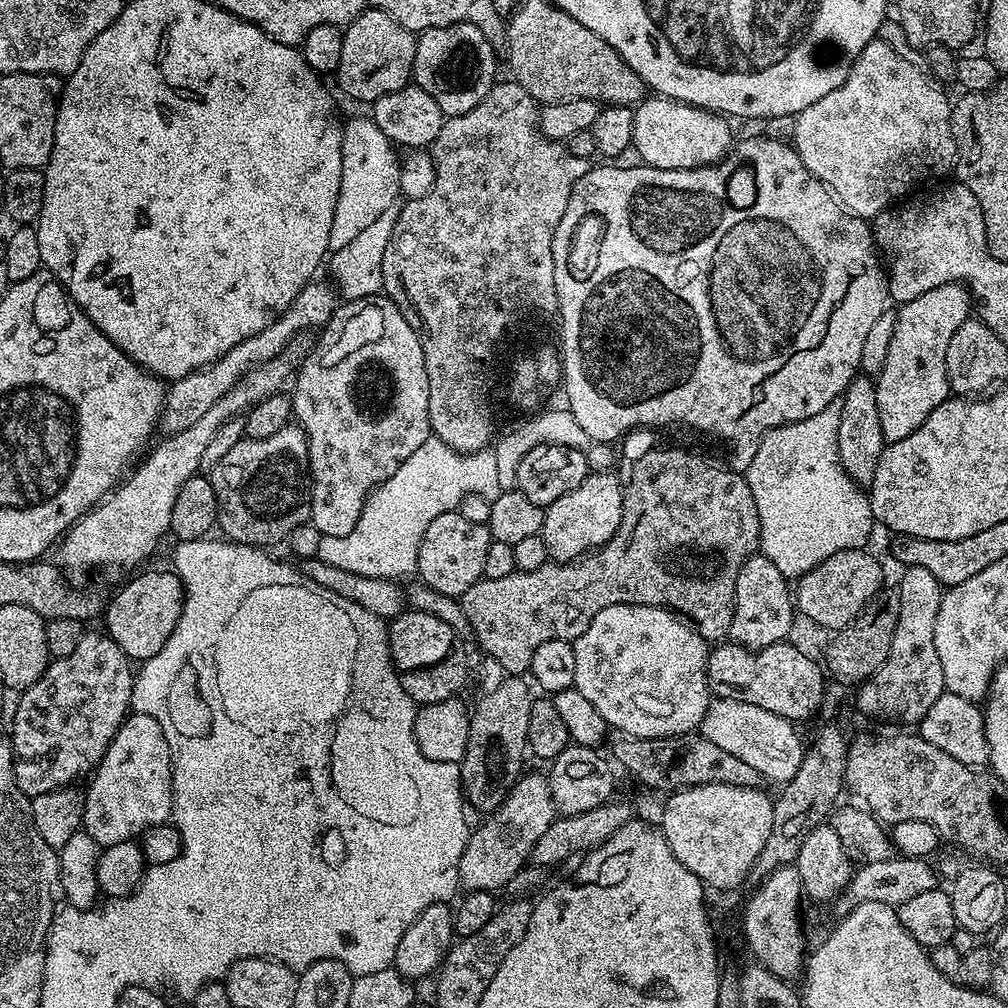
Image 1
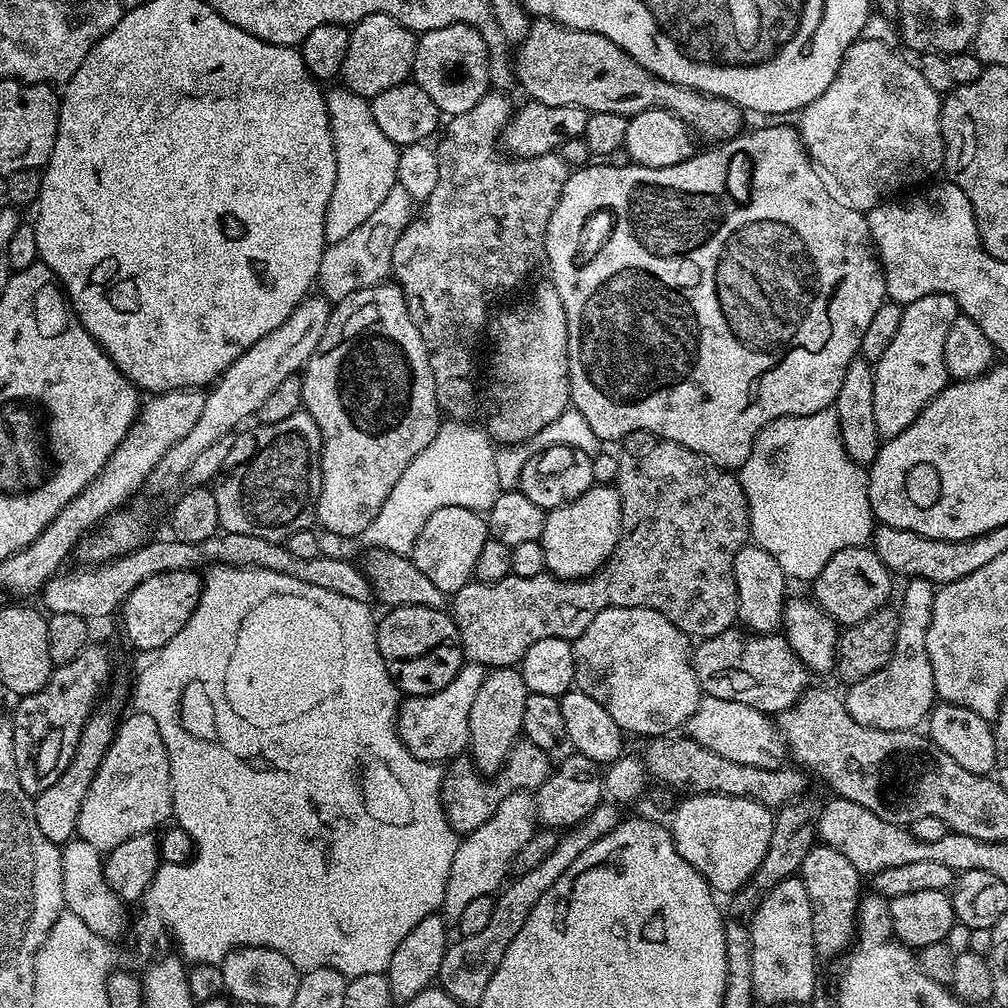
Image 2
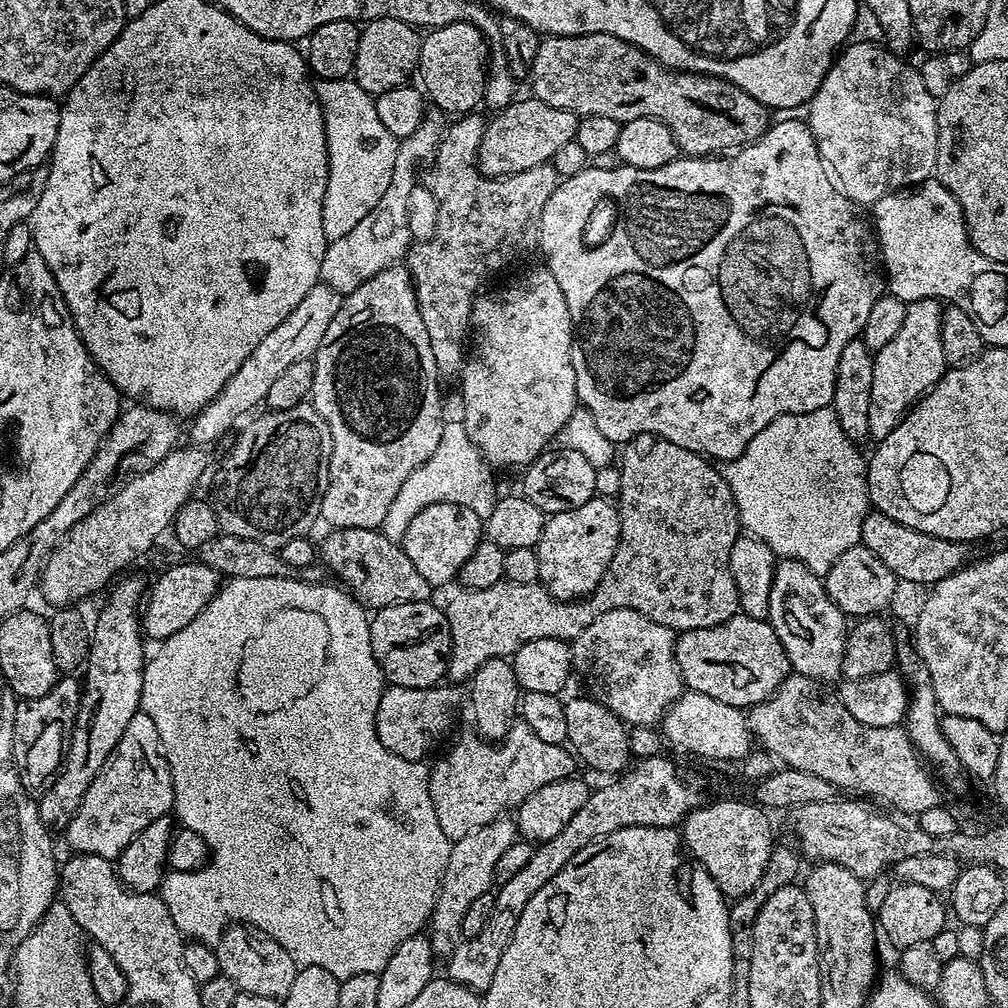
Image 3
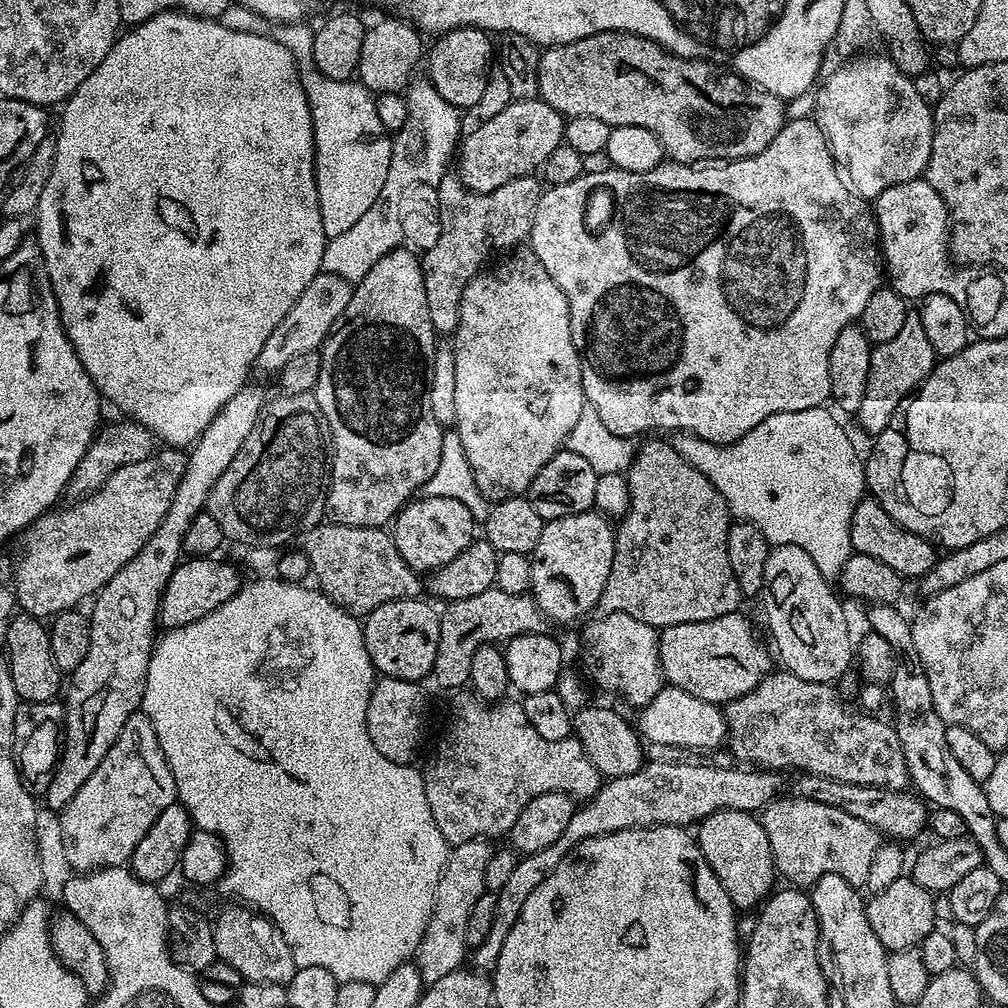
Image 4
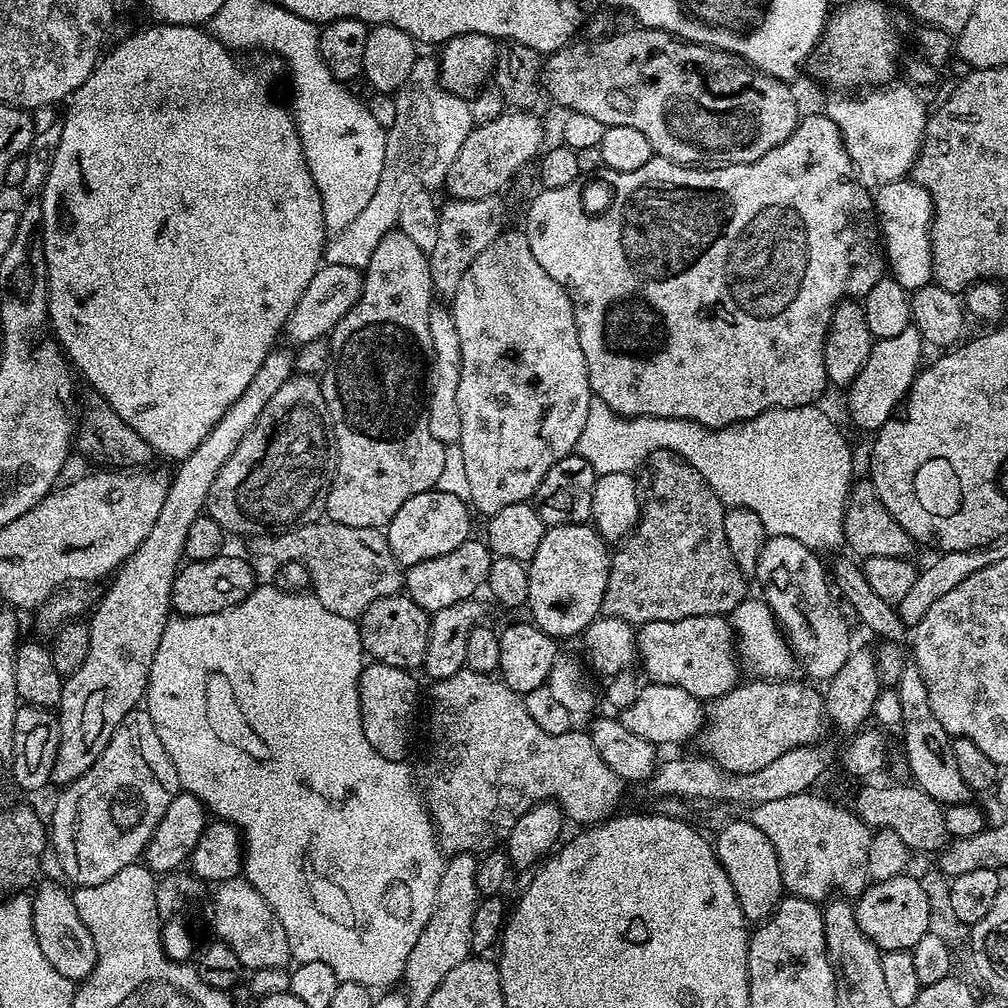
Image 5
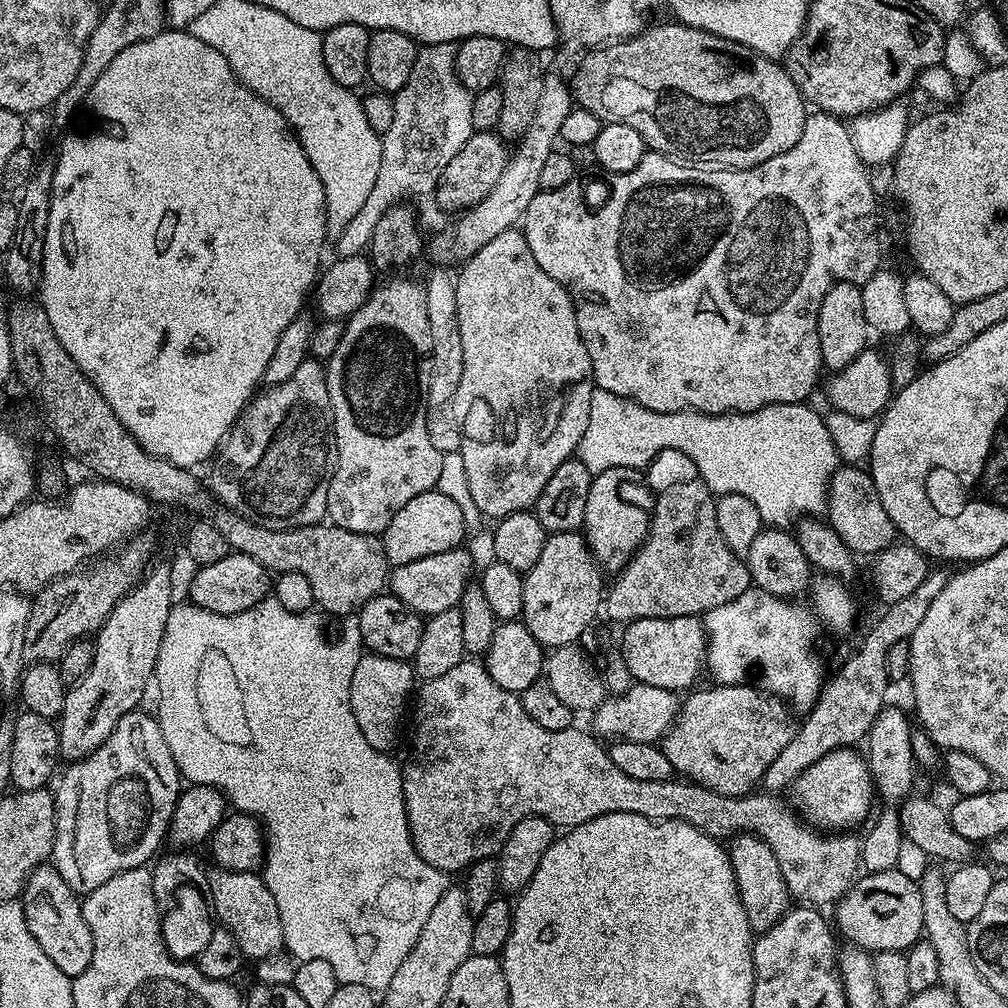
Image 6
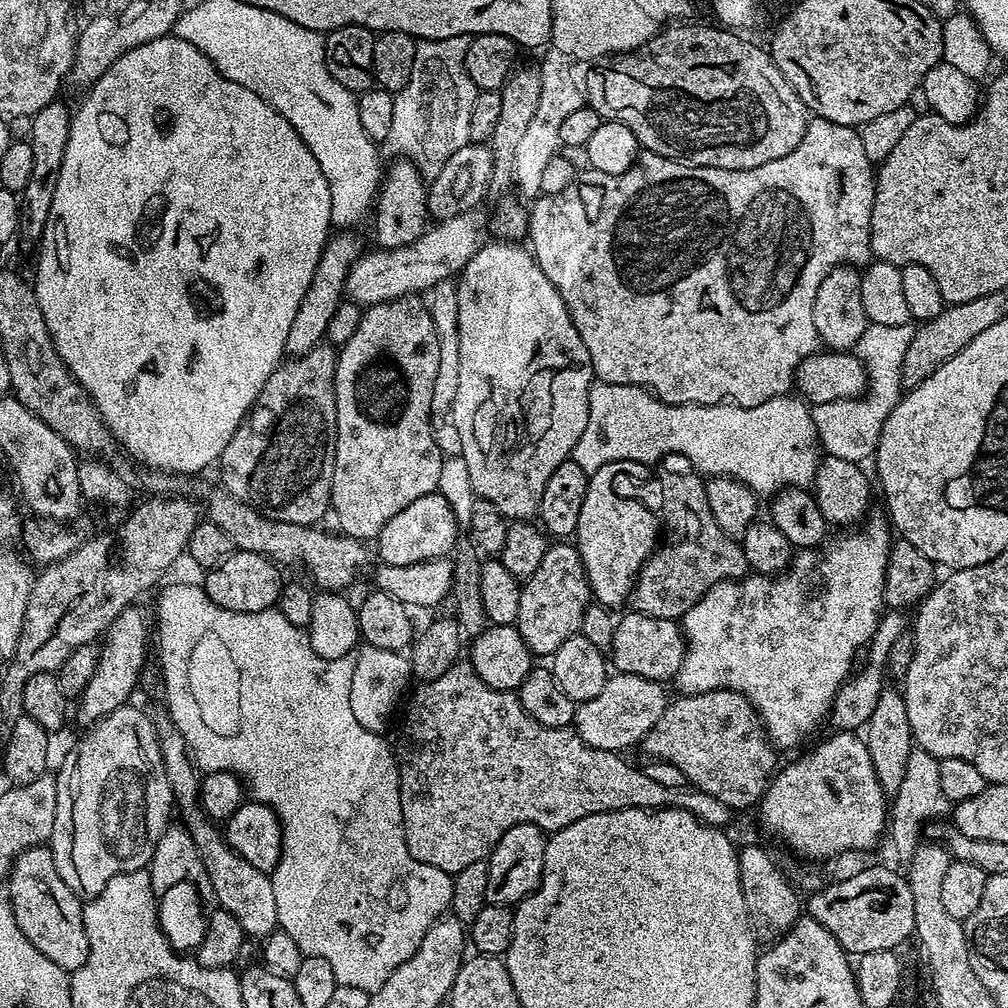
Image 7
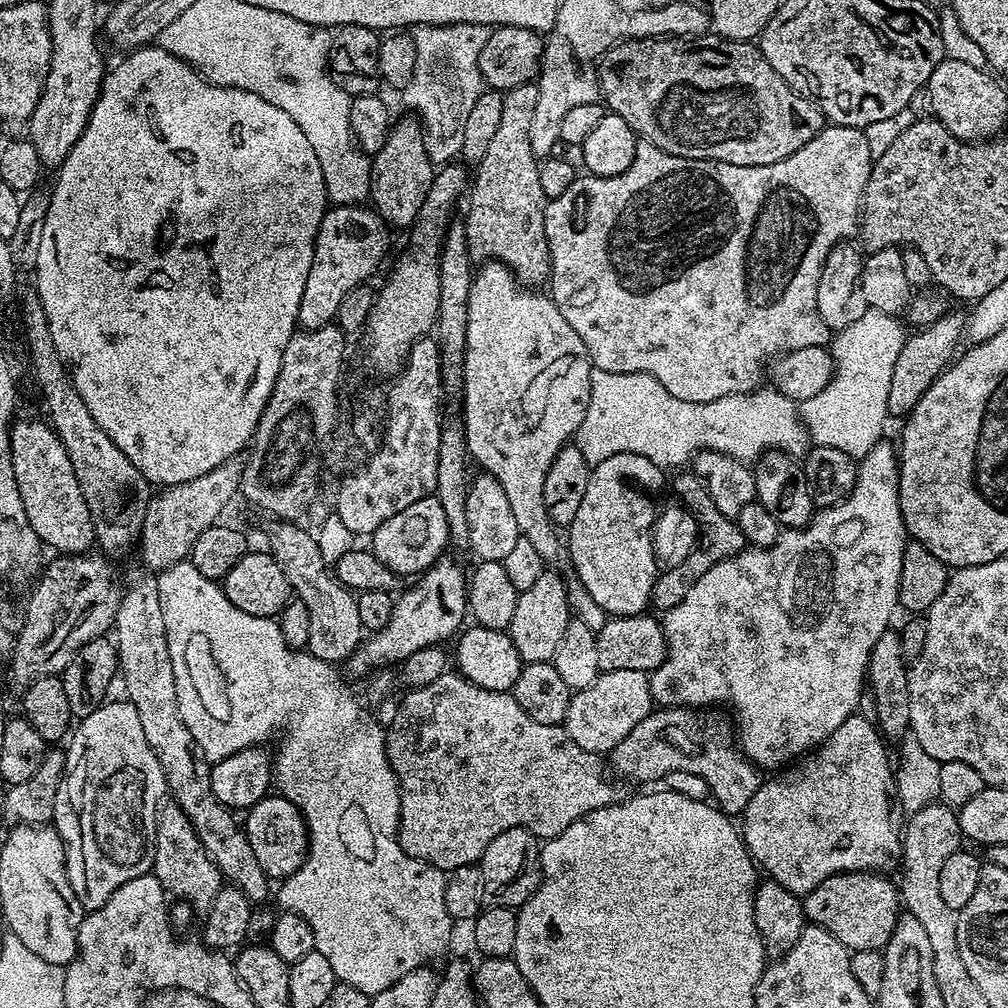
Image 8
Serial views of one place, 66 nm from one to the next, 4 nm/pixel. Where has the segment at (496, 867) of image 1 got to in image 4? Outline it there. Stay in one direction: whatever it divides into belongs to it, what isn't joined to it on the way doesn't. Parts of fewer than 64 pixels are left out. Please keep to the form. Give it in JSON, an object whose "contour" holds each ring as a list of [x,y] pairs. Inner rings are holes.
{"contour":[[[487,839],[462,842],[449,851],[448,861],[444,863],[444,869],[438,878],[430,922],[414,953],[416,969],[425,985],[438,982],[438,978],[446,978],[446,974],[457,971],[463,965],[460,964],[463,960],[465,963],[466,918],[470,918],[474,902],[478,902],[480,895],[486,891],[486,866],[490,866],[493,851],[493,845]]]}

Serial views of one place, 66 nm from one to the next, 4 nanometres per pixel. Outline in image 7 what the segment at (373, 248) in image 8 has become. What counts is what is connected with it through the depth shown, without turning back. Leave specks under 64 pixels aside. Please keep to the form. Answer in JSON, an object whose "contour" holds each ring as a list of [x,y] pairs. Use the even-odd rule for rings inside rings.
{"contour":[[[337,231],[325,244],[316,267],[316,273],[310,282],[310,290],[306,290],[306,298],[302,298],[302,306],[298,306],[298,314],[294,314],[294,322],[290,325],[290,334],[286,334],[284,350],[289,357],[304,356],[327,337],[330,318],[342,302],[342,293],[348,282],[348,271],[352,268],[356,257],[362,252],[360,240],[353,232],[355,231]]]}

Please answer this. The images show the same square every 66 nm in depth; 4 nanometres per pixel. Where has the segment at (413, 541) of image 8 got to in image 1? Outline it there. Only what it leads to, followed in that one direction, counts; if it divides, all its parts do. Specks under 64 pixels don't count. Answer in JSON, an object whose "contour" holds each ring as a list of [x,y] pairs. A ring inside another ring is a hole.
{"contour":[[[463,511],[438,514],[426,534],[422,534],[422,546],[418,550],[416,572],[419,579],[428,587],[438,590],[447,596],[461,597],[470,586],[474,586],[484,574],[486,550],[490,550],[493,538],[487,523],[471,520],[463,516]]]}

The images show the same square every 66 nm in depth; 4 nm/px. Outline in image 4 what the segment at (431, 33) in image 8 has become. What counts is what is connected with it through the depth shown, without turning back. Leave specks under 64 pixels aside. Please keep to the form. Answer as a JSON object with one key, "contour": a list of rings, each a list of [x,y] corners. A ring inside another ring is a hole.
{"contour":[[[427,79],[420,80],[413,81],[405,91],[406,121],[393,135],[389,173],[386,174],[380,195],[353,226],[345,233],[331,237],[324,246],[322,270],[338,274],[353,284],[359,283],[378,259],[401,245],[403,230],[399,203],[402,191],[415,183],[439,185],[441,178],[449,171],[448,164],[451,158],[453,161],[462,136],[461,111],[446,102]]]}

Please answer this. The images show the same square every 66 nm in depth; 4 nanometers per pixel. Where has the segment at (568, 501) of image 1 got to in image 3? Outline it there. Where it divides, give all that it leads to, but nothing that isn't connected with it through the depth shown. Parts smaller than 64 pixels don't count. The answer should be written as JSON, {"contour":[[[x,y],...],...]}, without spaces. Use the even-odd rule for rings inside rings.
{"contour":[[[593,498],[590,502],[584,503],[583,506],[574,506],[574,510],[562,510],[561,512],[551,513],[544,521],[544,529],[542,530],[542,538],[536,543],[536,553],[538,554],[538,574],[540,575],[539,583],[543,584],[544,589],[554,598],[559,600],[582,600],[585,596],[596,590],[598,582],[602,582],[602,574],[606,574],[606,570],[610,566],[610,562],[615,560],[616,551],[620,545],[620,509],[611,499]]]}

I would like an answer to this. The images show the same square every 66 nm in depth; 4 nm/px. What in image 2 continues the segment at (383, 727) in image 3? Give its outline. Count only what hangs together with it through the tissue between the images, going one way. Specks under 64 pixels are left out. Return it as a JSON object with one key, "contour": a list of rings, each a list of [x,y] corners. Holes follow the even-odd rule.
{"contour":[[[465,661],[449,686],[432,695],[409,696],[401,703],[397,713],[397,736],[419,761],[442,764],[461,757],[467,751],[470,709],[487,673],[484,664]]]}

